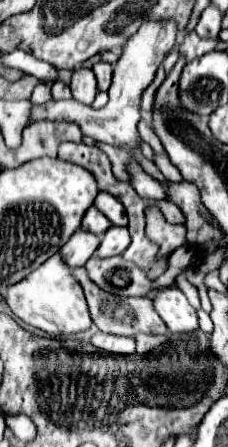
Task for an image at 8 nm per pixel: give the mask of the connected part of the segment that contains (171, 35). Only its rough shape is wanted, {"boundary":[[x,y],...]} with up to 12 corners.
{"boundary":[[143,22],[123,44],[101,110],[33,104],[37,120],[77,122],[83,136],[137,148],[139,104],[173,50],[177,22]]}

